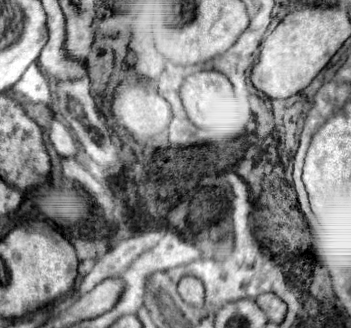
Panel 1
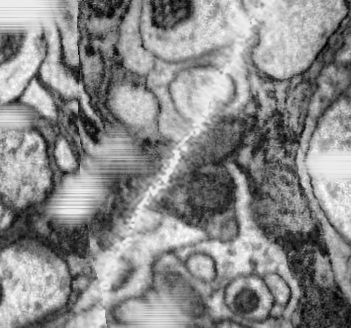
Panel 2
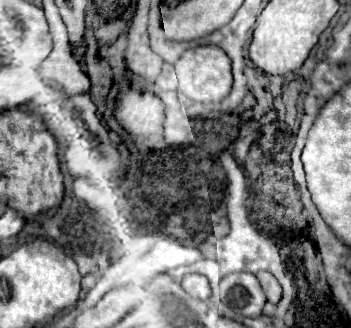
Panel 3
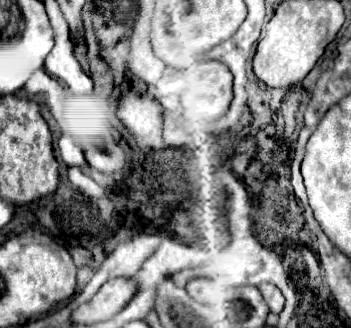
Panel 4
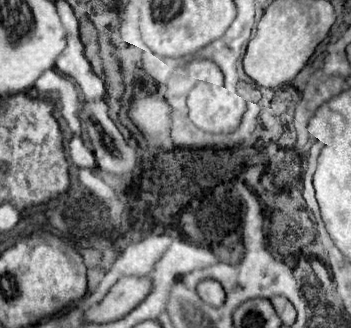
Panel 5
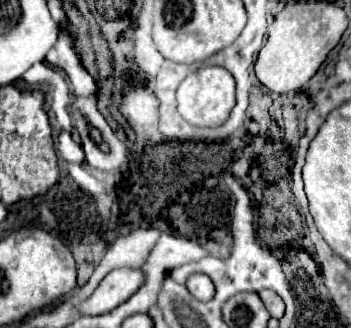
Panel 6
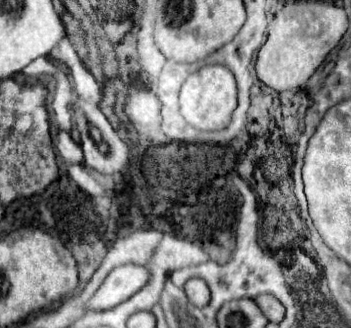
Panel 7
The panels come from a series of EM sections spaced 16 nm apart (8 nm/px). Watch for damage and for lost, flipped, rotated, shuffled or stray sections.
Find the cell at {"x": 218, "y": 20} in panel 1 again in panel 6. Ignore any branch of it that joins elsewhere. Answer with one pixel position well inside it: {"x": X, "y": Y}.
{"x": 196, "y": 15}

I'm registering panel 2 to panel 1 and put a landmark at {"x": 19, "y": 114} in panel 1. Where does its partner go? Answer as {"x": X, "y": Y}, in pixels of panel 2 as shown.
{"x": 26, "y": 129}

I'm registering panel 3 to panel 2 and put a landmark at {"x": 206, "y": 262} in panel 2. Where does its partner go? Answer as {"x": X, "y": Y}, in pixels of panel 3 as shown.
{"x": 201, "y": 280}

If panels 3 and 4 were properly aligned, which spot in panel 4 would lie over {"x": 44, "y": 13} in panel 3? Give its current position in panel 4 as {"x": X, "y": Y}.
{"x": 44, "y": 7}

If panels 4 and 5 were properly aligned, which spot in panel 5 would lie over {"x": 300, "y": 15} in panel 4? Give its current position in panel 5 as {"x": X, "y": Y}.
{"x": 290, "y": 14}

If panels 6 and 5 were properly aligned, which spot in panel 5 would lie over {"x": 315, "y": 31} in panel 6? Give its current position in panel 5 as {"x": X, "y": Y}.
{"x": 304, "y": 24}

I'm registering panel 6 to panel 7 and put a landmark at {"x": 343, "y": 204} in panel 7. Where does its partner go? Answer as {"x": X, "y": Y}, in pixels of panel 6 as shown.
{"x": 344, "y": 202}

